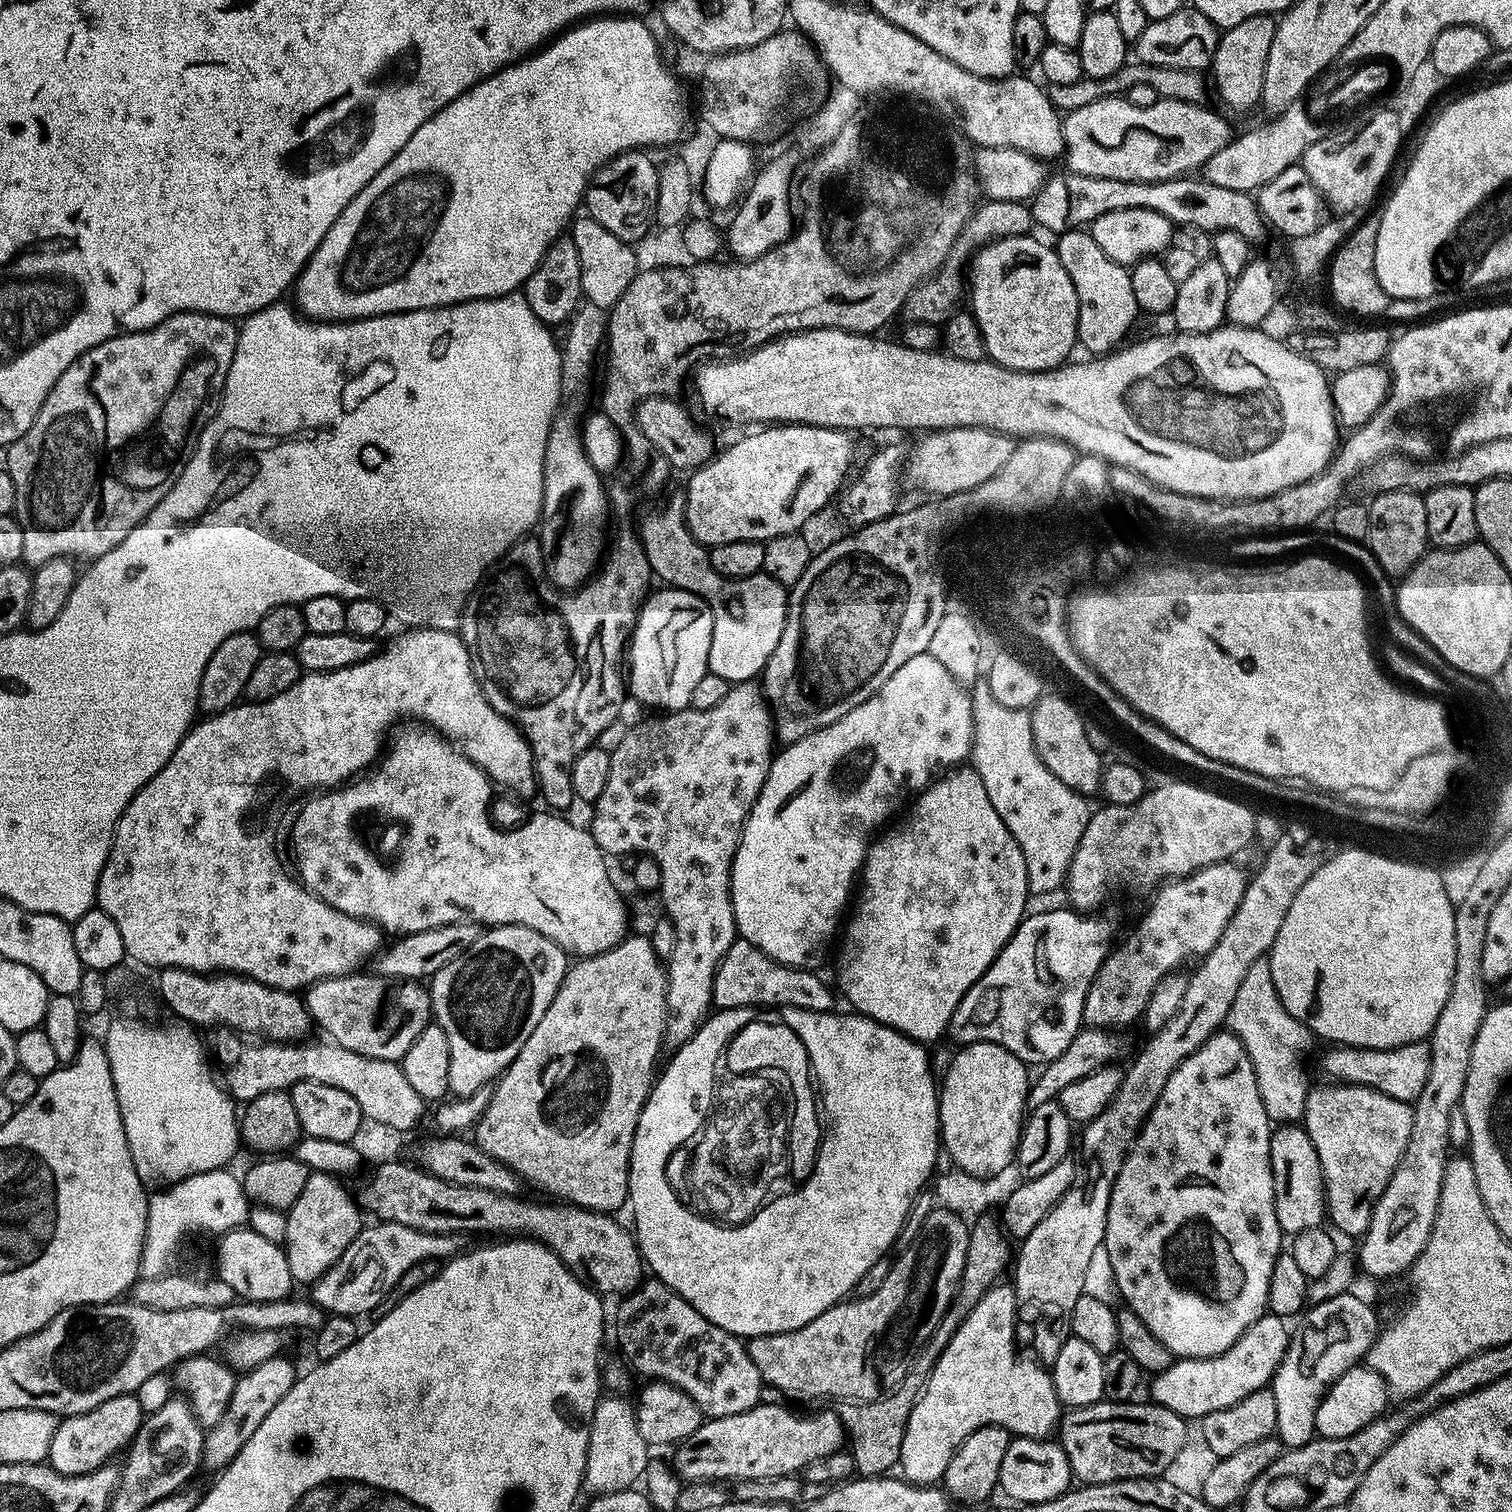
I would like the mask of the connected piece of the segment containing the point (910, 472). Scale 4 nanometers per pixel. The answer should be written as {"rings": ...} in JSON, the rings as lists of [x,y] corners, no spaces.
{"rings":[[[942,428],[929,431],[906,456],[906,476],[916,480],[920,488],[925,488],[928,492],[933,492],[933,497],[947,498],[962,492],[967,492],[969,488],[977,488],[986,478],[994,478],[998,470],[1006,463],[1006,458],[1013,454],[1016,442],[1013,437],[1003,435],[1001,432],[992,432],[989,428]]]}

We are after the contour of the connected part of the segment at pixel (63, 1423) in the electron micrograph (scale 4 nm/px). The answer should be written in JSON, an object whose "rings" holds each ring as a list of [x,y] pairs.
{"rings":[[[128,1393],[94,1406],[94,1410],[77,1416],[65,1416],[56,1425],[54,1442],[50,1442],[47,1463],[63,1476],[81,1476],[93,1472],[103,1464],[109,1463],[116,1452],[120,1453],[131,1443],[140,1428],[144,1413],[135,1395]]]}

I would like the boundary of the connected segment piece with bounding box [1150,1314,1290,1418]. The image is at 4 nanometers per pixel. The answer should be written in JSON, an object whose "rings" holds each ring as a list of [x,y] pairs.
{"rings":[[[1266,1314],[1222,1354],[1210,1358],[1173,1359],[1169,1368],[1151,1377],[1151,1403],[1161,1404],[1185,1418],[1203,1418],[1214,1410],[1226,1410],[1226,1406],[1242,1402],[1242,1398],[1254,1394],[1254,1390],[1269,1387],[1290,1343],[1290,1331],[1284,1324],[1287,1324],[1285,1317]]]}

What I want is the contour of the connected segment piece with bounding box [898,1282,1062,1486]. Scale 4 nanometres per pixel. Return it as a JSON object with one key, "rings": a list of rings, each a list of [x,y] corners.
{"rings":[[[997,1282],[970,1310],[966,1322],[947,1341],[944,1353],[931,1365],[926,1383],[908,1419],[908,1425],[900,1447],[898,1465],[903,1479],[909,1484],[932,1486],[943,1481],[944,1471],[956,1449],[974,1430],[986,1424],[997,1424],[1008,1429],[1013,1437],[1029,1436],[1035,1440],[1051,1437],[1057,1431],[1062,1419],[1062,1405],[1054,1390],[1051,1371],[1045,1365],[1032,1358],[1019,1360],[1016,1357],[1016,1290],[1011,1283]]]}

